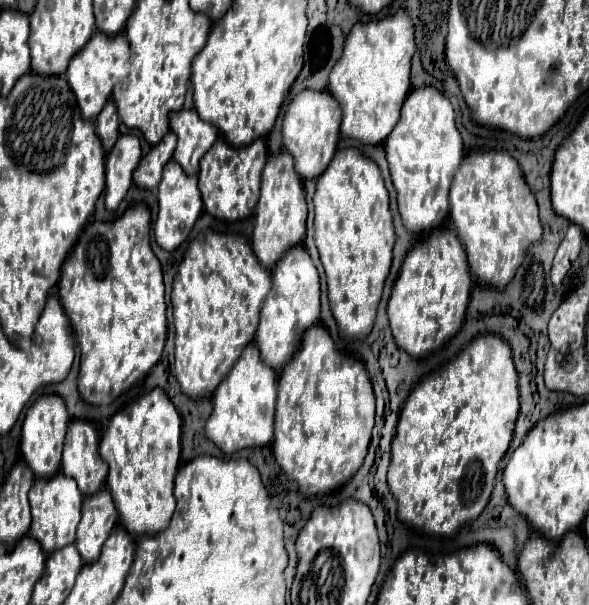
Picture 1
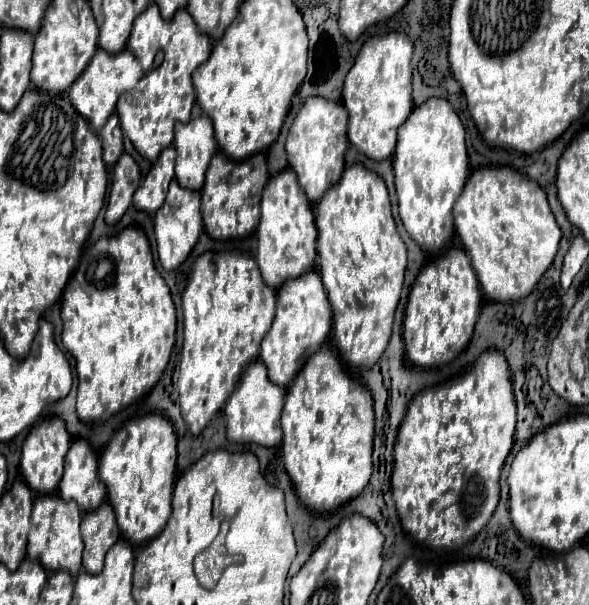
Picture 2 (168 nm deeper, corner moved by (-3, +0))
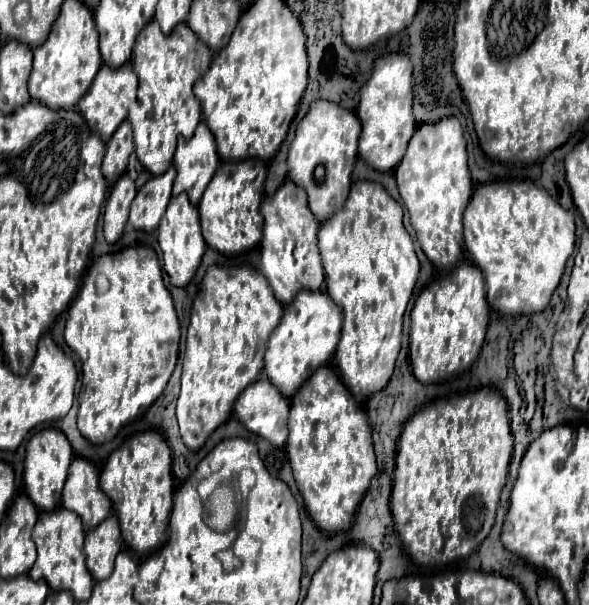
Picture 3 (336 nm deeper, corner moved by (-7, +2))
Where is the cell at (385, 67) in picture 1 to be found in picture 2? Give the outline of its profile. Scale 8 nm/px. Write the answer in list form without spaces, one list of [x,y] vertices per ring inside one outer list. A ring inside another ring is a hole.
[[[404,32],[370,36],[344,80],[342,102],[350,112],[348,140],[372,160],[390,158],[396,148],[396,130],[414,110],[412,102],[412,40]]]

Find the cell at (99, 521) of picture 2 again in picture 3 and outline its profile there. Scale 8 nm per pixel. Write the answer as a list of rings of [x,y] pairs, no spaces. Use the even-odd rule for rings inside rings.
[[[114,514],[96,526],[96,530],[86,532],[84,540],[84,554],[86,554],[86,568],[96,582],[106,580],[112,574],[114,558],[122,550],[122,534]]]

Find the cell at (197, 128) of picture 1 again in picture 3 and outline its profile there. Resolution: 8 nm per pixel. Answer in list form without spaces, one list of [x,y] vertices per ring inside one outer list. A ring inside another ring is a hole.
[[[204,122],[198,124],[194,136],[190,140],[180,138],[174,154],[176,182],[172,188],[172,196],[186,192],[192,206],[198,206],[210,178],[214,176],[220,164],[214,136],[210,134]]]

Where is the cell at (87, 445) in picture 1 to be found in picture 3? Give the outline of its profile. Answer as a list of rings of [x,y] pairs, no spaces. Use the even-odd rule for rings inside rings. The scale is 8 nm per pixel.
[[[74,458],[64,484],[62,506],[82,520],[86,530],[96,528],[110,512],[112,502],[98,486],[98,470],[84,458]]]

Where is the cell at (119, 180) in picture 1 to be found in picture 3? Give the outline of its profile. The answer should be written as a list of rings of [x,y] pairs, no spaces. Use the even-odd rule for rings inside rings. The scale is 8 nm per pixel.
[[[124,174],[112,188],[108,200],[106,200],[106,210],[104,210],[104,238],[108,244],[116,244],[118,238],[124,232],[124,226],[128,222],[128,210],[130,204],[136,196],[134,182]]]

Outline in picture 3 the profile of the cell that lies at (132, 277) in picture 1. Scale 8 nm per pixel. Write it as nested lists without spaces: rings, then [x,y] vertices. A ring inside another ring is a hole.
[[[130,246],[116,254],[100,256],[92,262],[88,274],[82,280],[78,296],[68,308],[68,320],[64,330],[66,346],[78,356],[82,368],[82,386],[78,394],[78,430],[92,444],[104,444],[116,438],[118,430],[144,414],[164,392],[176,360],[180,342],[180,324],[174,310],[170,292],[164,286],[162,270],[156,252],[146,246]],[[104,274],[110,282],[106,292],[98,292],[96,276]]]

